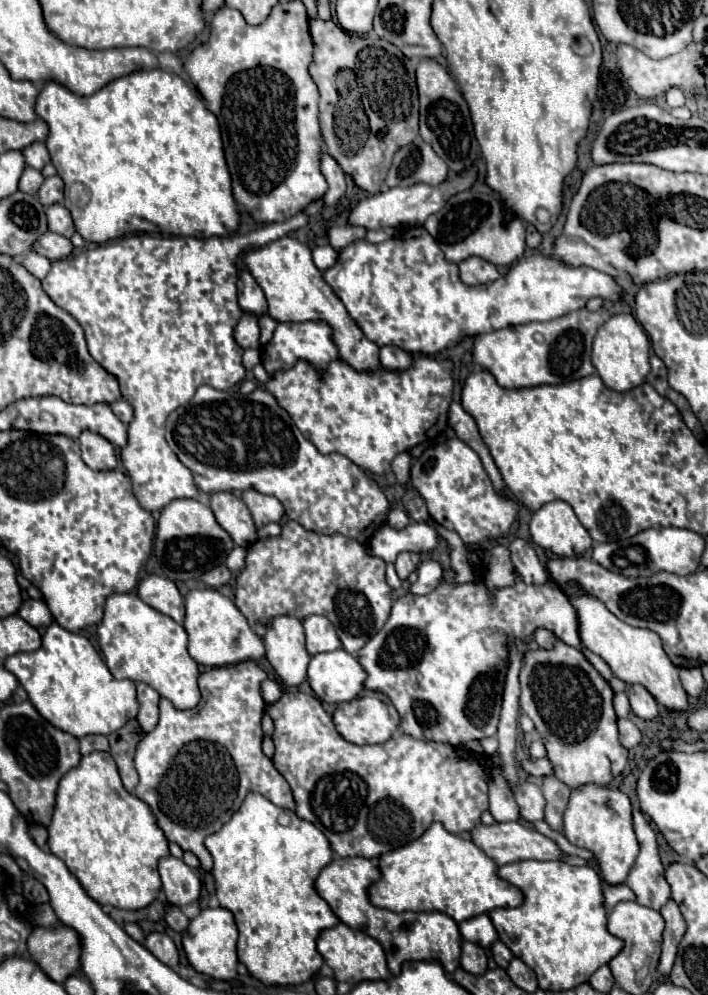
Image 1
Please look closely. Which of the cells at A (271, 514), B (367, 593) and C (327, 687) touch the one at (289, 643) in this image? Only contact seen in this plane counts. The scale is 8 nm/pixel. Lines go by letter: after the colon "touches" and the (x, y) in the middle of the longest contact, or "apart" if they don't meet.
A: apart
B: touches (280, 615)
C: touches (307, 668)

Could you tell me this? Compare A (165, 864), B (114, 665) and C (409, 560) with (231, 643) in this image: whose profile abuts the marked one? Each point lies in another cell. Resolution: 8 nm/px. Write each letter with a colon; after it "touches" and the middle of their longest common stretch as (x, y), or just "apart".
A: apart
B: touches (187, 648)
C: apart

